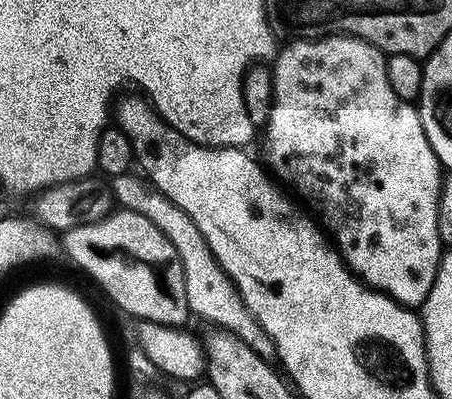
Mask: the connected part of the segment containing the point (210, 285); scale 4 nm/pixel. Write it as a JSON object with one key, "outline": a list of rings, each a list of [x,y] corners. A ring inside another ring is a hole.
{"outline":[[[132,171],[113,176],[110,181],[110,190],[113,200],[121,208],[142,213],[144,217],[154,222],[154,225],[174,245],[180,264],[183,266],[188,311],[212,322],[213,326],[232,332],[244,344],[250,345],[263,359],[271,360],[275,356],[273,342],[258,325],[253,315],[246,310],[245,303],[242,302],[241,295],[237,293],[232,279],[218,265],[211,249],[206,245],[205,238],[202,237],[201,230],[190,219],[190,215],[170,202],[165,195],[152,188],[143,176]]]}

